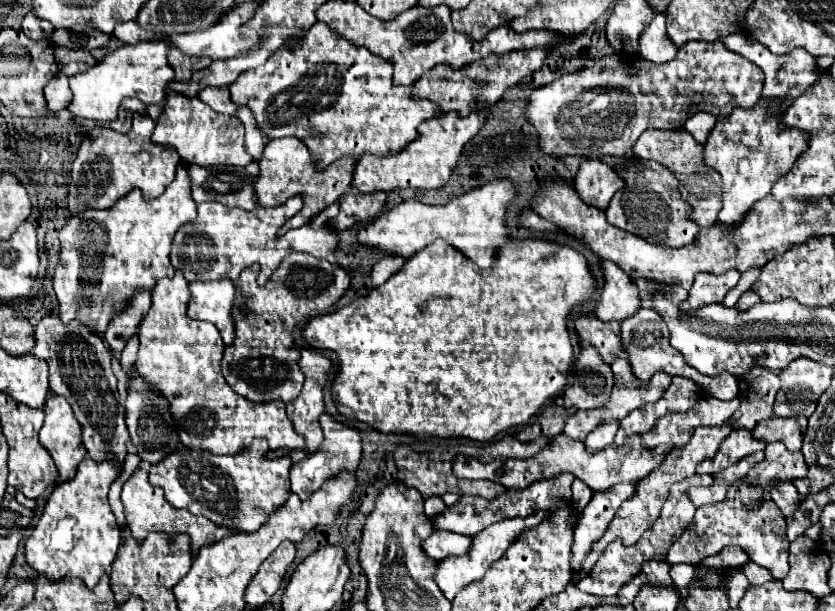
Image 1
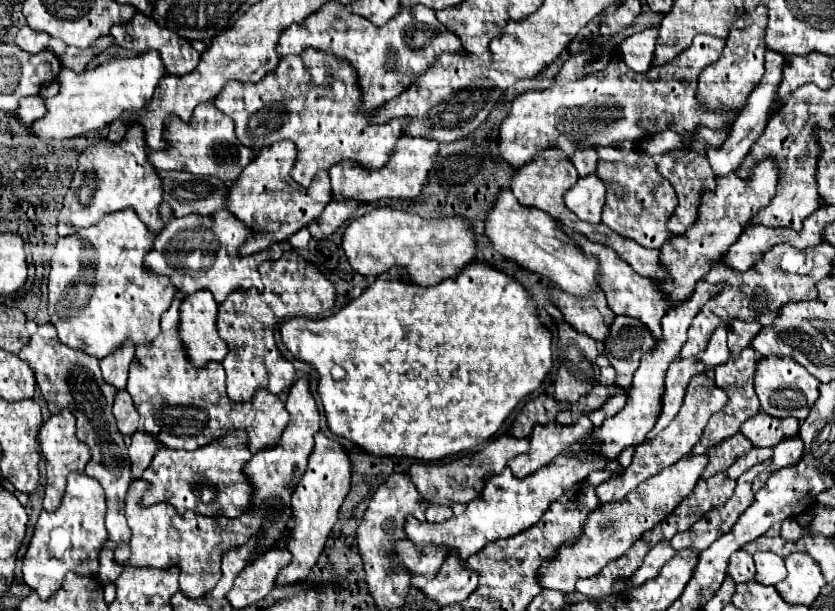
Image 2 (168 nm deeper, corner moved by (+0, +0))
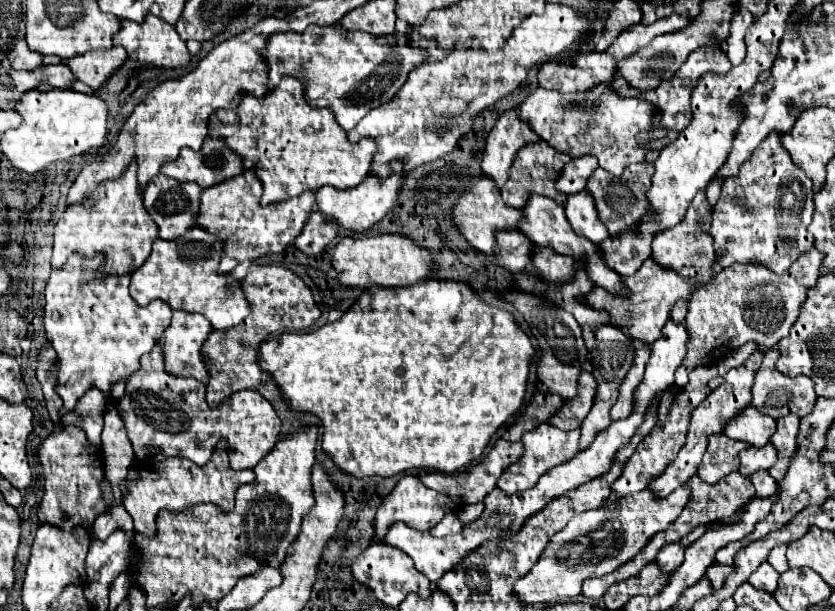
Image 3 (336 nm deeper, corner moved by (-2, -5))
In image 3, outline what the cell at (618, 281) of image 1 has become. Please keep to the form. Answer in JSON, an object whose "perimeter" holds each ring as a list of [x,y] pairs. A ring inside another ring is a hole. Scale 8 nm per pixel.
{"perimeter":[[[480,178],[476,182],[472,182],[464,194],[456,200],[454,210],[452,210],[452,222],[458,228],[458,232],[482,254],[486,254],[488,258],[492,258],[494,254],[494,246],[496,246],[496,230],[510,230],[516,228],[516,224],[522,218],[522,210],[510,208],[502,202],[500,198],[500,190],[494,186],[494,182],[490,178]]]}

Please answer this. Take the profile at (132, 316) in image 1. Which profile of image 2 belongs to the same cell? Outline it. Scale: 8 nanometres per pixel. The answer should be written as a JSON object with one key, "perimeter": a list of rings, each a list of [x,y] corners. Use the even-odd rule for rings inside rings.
{"perimeter":[[[126,341],[126,345],[122,345],[122,349],[116,349],[116,353],[110,353],[108,357],[104,357],[100,361],[104,381],[114,385],[116,389],[124,389],[126,379],[128,379],[128,367],[130,367],[132,359],[134,359],[134,345],[130,345],[130,341]]]}

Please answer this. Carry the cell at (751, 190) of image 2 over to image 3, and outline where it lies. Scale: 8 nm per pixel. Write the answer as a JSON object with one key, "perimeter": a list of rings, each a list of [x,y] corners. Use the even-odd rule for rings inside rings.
{"perimeter":[[[648,258],[636,274],[622,278],[622,282],[624,282],[624,286],[628,286],[628,298],[620,298],[620,294],[616,294],[616,296],[608,294],[608,290],[594,286],[586,294],[586,302],[594,310],[608,310],[608,314],[612,314],[612,322],[610,322],[612,326],[628,332],[630,338],[642,340],[642,342],[654,342],[656,338],[660,338],[672,304],[676,304],[678,298],[688,296],[688,292],[692,288],[690,280],[678,276],[676,272],[656,266],[652,258]]]}

